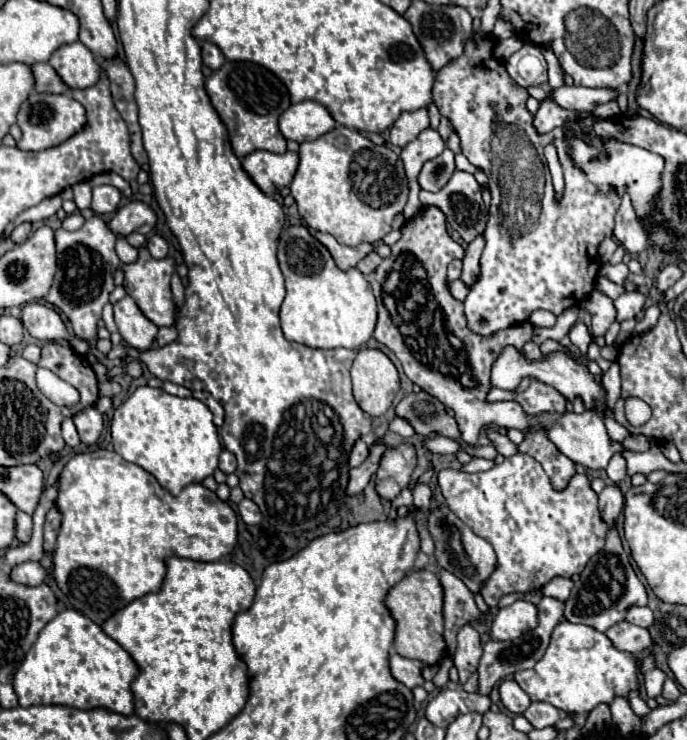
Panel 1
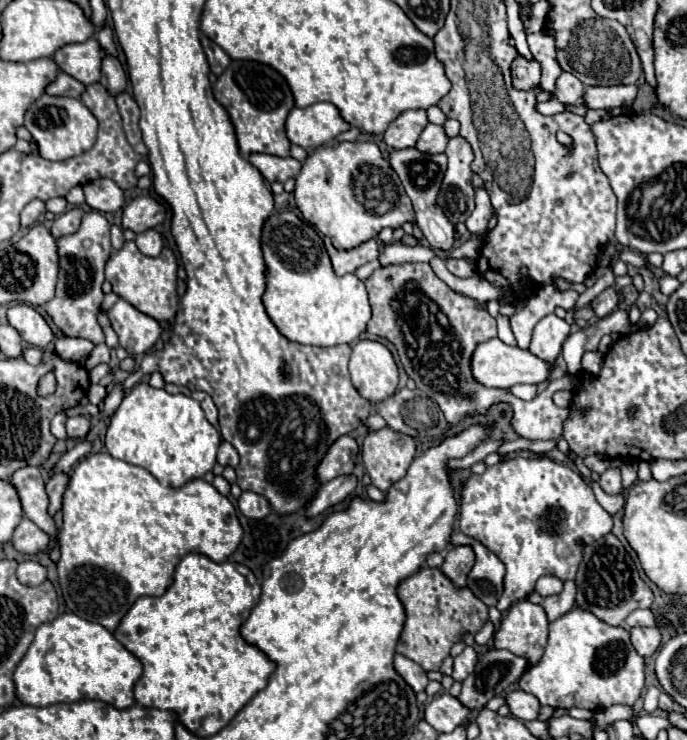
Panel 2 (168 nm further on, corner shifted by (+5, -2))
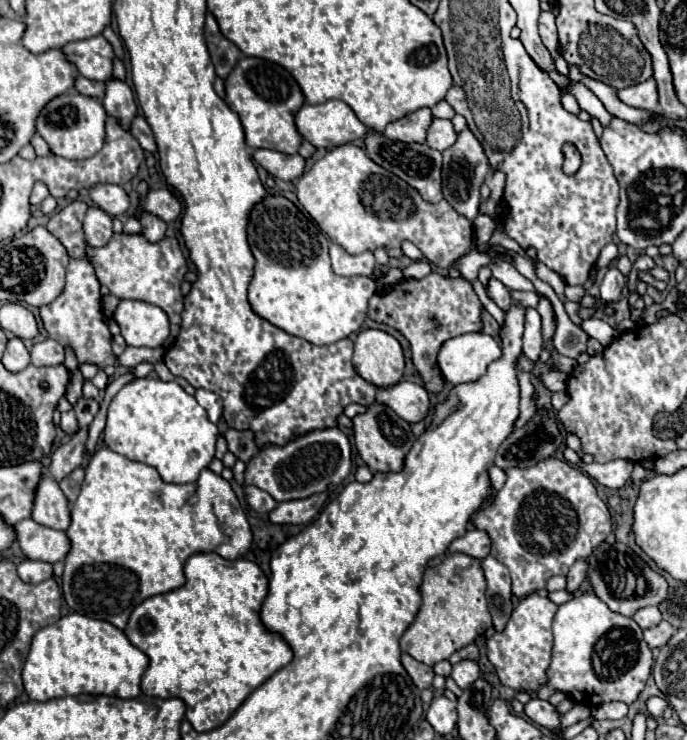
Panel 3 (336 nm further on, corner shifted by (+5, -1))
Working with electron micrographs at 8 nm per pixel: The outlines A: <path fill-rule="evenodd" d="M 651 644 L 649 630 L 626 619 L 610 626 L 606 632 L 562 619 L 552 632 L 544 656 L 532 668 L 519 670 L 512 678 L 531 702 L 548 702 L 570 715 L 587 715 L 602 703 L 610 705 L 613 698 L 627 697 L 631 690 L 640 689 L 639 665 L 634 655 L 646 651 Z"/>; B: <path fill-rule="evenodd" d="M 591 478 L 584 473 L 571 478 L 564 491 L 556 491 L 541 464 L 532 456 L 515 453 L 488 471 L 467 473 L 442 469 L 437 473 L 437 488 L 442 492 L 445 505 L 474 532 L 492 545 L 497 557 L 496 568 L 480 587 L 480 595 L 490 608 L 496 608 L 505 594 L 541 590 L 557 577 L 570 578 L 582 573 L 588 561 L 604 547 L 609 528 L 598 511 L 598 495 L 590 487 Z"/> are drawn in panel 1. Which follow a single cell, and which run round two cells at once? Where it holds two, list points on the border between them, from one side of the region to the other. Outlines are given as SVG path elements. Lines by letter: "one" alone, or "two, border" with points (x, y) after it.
A: two, border (602, 633), (615, 647), (629, 651), (633, 655)
B: one

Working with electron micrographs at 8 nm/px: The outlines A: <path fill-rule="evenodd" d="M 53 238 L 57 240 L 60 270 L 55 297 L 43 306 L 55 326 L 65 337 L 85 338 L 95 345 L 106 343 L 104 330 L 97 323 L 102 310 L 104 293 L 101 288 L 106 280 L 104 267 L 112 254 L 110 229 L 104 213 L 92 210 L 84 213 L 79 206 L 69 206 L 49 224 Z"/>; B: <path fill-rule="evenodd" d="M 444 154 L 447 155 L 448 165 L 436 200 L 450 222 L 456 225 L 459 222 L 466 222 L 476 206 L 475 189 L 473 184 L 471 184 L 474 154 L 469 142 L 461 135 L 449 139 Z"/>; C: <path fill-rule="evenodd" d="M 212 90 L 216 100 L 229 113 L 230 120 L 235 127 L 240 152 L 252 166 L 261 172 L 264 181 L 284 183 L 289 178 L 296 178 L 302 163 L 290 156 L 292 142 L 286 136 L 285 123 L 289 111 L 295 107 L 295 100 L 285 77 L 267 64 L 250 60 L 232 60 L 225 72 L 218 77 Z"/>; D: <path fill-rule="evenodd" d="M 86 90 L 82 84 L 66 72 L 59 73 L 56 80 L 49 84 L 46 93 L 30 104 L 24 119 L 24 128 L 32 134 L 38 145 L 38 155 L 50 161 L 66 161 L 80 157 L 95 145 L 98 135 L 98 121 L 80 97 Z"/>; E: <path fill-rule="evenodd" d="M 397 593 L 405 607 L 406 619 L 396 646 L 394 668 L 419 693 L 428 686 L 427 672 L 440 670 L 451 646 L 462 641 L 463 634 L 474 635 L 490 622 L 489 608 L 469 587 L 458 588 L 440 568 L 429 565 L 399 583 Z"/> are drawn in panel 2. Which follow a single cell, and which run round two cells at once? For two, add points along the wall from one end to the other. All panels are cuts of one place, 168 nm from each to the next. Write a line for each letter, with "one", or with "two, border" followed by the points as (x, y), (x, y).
A: two, border (84, 213), (77, 229), (69, 235), (61, 236), (57, 240)
B: one
C: two, border (289, 156), (253, 152), (247, 158)
D: two, border (46, 93), (77, 97), (79, 99)
E: two, border (396, 653), (409, 657), (426, 672)

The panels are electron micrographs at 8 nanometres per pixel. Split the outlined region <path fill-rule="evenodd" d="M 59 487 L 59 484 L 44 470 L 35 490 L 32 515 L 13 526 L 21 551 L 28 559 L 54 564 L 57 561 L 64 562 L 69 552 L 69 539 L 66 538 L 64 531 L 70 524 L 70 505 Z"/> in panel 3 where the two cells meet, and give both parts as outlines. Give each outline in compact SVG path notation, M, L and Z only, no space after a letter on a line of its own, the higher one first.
M44 470L35 490L30 517L39 525L66 531L70 524L70 505L59 487L59 484Z
M32 517L19 521L13 529L26 558L52 564L64 562L70 549L69 539L64 531L39 525Z

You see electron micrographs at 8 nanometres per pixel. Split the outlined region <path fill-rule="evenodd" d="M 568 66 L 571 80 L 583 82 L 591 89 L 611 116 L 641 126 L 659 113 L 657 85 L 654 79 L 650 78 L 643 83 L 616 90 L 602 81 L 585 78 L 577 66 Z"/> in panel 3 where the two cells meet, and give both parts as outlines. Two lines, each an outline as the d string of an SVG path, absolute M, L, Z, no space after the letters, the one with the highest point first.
M571 64L568 66L571 80L583 82L587 88L591 89L611 116L619 117L619 119L624 119L624 121L629 121L629 123L635 123L640 126L644 122L648 122L648 120L650 121L654 118L656 113L638 110L635 107L625 105L625 103L622 103L617 97L616 89L612 89L609 85L606 85L606 83L602 83L602 81L585 78L585 75L580 73L577 66L571 66Z
M652 78L637 85L617 89L616 94L619 100L629 107L659 113L657 85Z

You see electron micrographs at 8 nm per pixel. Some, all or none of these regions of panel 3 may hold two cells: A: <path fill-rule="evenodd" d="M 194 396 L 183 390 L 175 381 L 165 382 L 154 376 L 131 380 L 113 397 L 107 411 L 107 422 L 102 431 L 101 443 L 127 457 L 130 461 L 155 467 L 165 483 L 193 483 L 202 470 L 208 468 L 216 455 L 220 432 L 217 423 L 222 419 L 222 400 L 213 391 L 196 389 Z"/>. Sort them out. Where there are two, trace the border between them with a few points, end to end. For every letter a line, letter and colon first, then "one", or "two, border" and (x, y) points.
A: two, border (194, 395), (194, 399), (204, 410), (208, 420), (215, 424)

